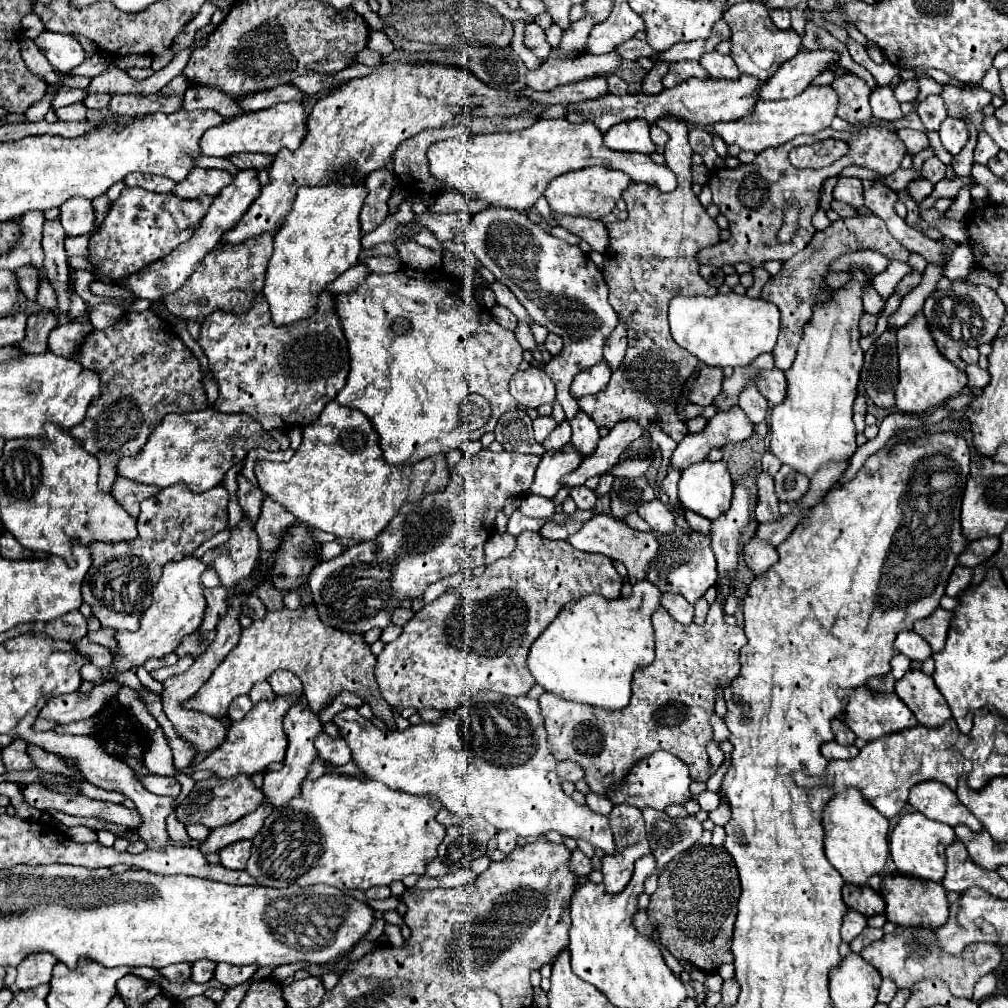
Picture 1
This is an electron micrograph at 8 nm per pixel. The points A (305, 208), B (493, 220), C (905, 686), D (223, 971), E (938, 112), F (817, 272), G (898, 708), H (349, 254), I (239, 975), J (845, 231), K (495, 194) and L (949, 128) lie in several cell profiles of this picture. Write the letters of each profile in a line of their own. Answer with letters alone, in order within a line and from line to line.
A H
B
C
D I
E
F J
G
K
L

